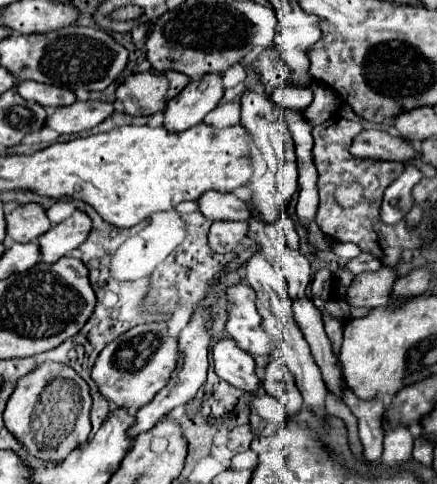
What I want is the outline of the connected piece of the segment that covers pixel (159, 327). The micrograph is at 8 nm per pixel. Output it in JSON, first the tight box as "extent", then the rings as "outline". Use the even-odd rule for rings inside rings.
{"extent":[91,323,177,409],"outline":[[[143,323],[111,341],[97,357],[91,379],[115,407],[141,409],[163,389],[177,365],[177,339],[167,335],[167,323]]]}

